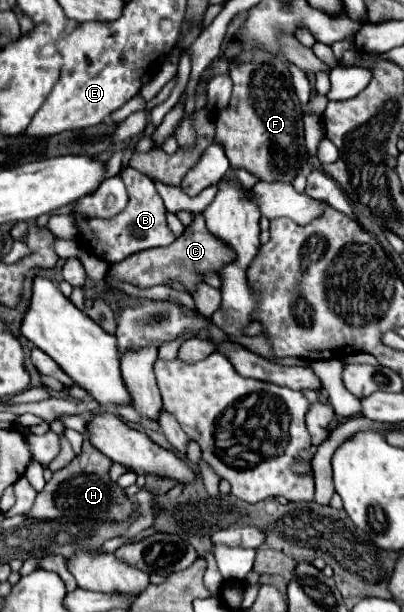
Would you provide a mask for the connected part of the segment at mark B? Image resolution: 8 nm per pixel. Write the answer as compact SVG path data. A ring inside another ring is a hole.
M132 167L124 169L122 179L130 197L124 213L112 219L84 219L76 215L76 223L82 233L80 241L84 243L84 247L110 265L126 259L132 253L152 249L152 247L164 247L174 241L174 235L166 227L166 207L164 207L164 201L160 199L160 193L156 191L154 181Z

